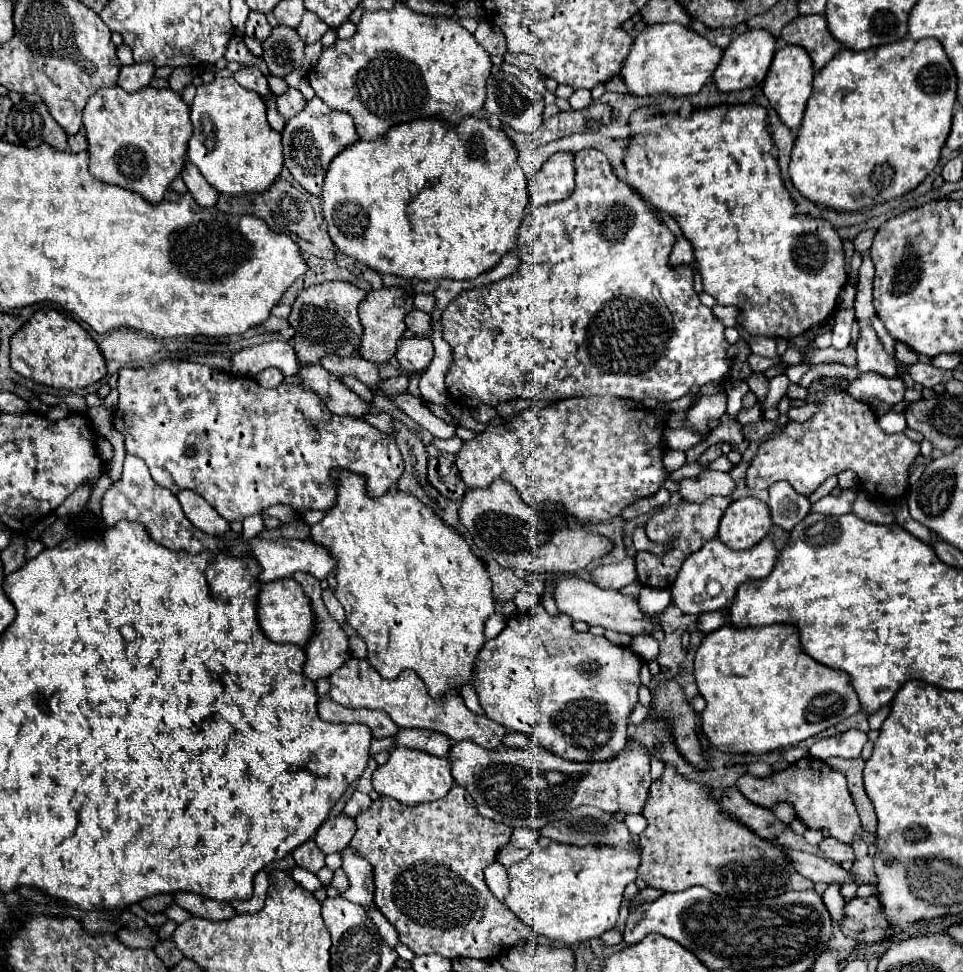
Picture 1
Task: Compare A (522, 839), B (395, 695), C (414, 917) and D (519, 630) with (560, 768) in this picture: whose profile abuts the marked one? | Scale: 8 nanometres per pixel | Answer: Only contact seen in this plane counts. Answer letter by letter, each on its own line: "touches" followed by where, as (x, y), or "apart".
A: touches (526, 826)
B: touches (478, 744)
C: touches (477, 808)
D: touches (579, 760)

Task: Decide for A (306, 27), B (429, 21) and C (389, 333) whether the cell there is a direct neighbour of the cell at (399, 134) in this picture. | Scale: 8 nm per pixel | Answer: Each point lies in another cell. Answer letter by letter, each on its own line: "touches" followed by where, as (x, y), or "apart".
A: apart
B: touches (417, 118)
C: touches (424, 280)

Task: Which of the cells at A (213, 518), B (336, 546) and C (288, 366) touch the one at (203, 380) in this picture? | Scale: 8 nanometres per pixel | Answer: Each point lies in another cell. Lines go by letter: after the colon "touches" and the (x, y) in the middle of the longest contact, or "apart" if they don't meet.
A: touches (207, 501)
B: touches (354, 472)
C: touches (241, 375)

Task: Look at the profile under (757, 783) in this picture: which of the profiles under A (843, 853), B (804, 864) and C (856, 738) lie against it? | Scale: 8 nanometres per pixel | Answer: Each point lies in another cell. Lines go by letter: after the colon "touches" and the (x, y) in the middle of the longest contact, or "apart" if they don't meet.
A: touches (840, 841)
B: apart
C: touches (817, 758)

